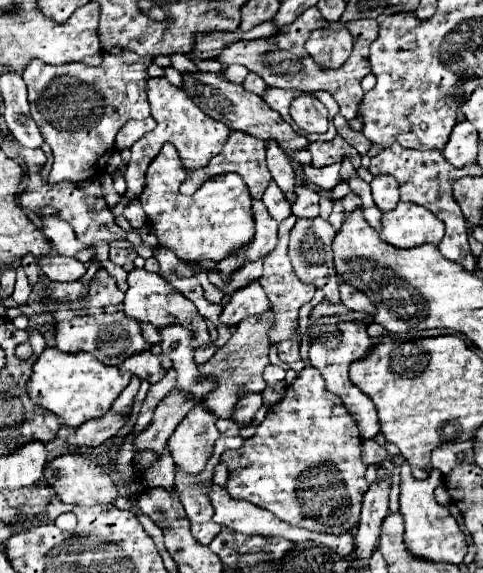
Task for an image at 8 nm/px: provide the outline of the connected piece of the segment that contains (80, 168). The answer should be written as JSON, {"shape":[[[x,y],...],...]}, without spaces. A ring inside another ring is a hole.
{"shape":[[[103,51],[99,67],[81,63],[47,65],[39,59],[31,61],[23,71],[23,81],[29,89],[31,117],[35,119],[41,137],[53,149],[53,167],[49,183],[85,181],[101,173],[113,153],[117,131],[129,119],[147,119],[147,67],[151,57],[139,57],[127,51]]]}

